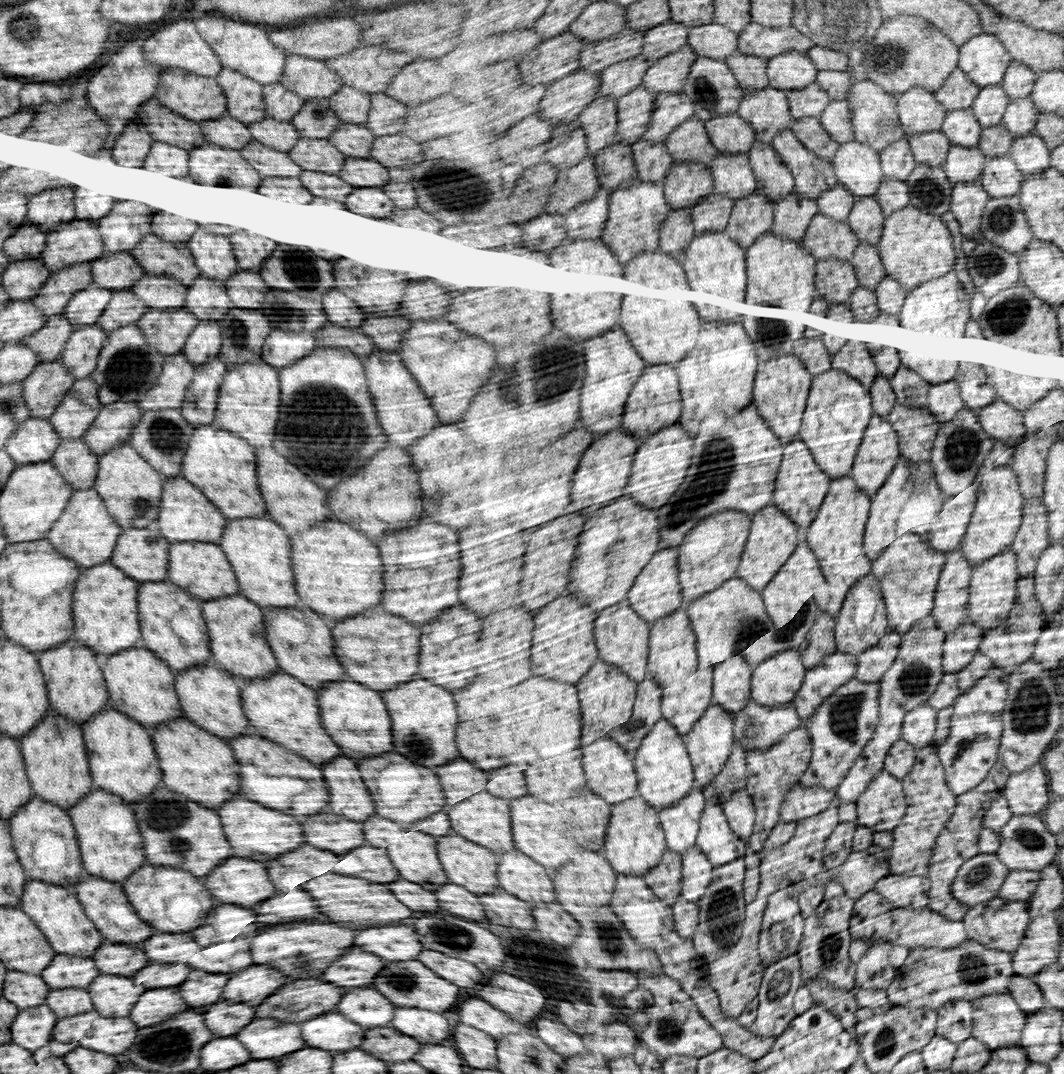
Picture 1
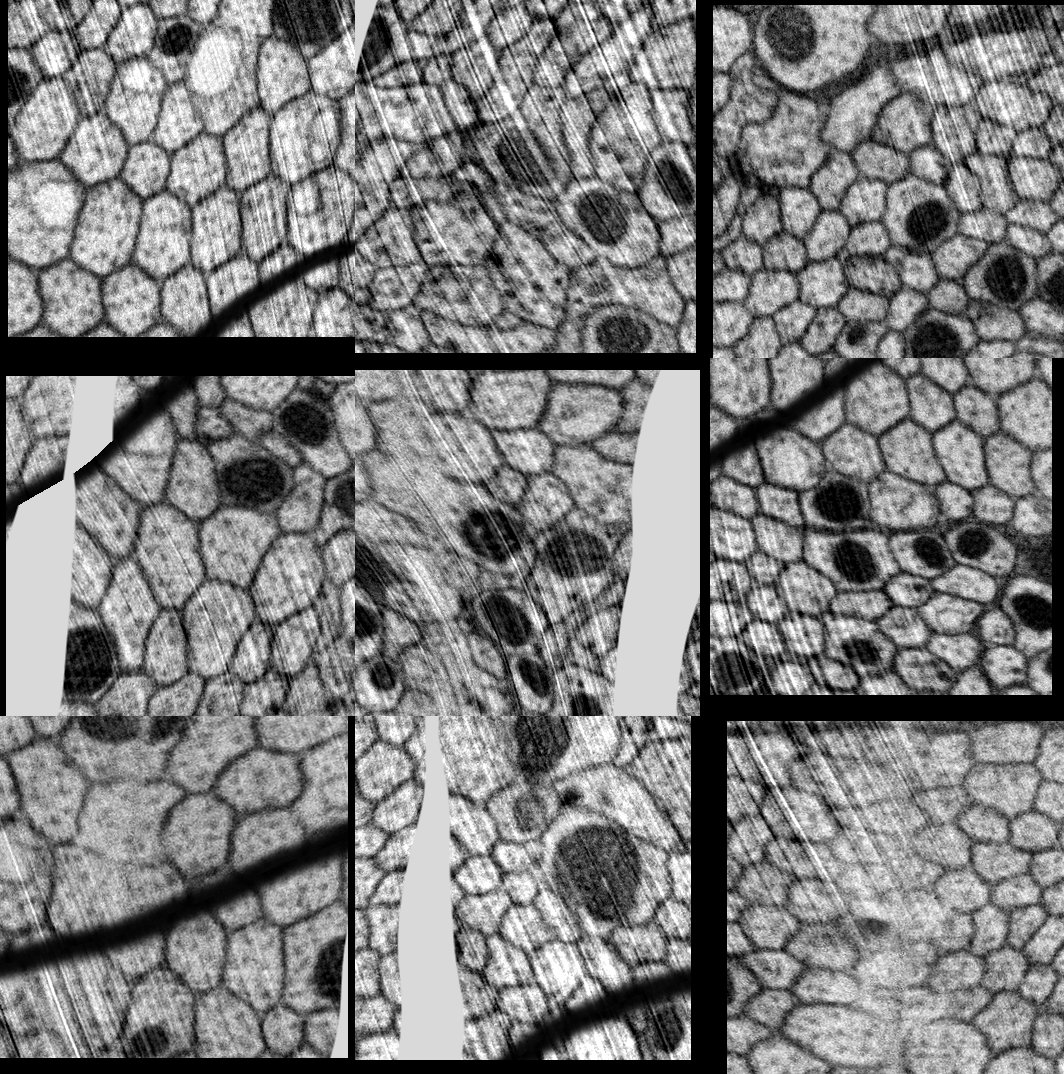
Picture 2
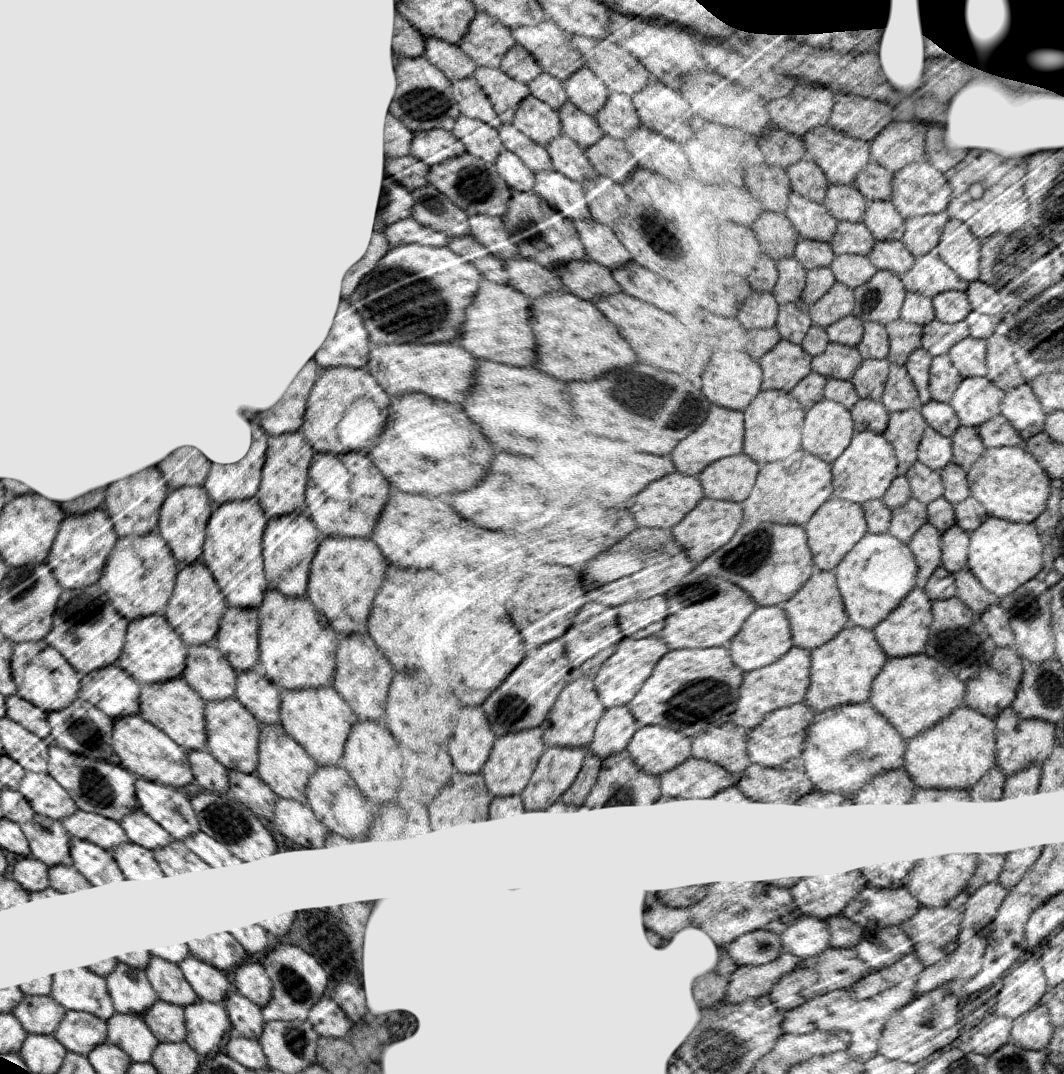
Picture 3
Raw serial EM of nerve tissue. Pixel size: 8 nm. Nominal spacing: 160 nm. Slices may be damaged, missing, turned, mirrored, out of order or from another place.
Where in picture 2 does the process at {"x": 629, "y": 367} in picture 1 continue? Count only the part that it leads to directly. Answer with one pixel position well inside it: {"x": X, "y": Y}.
{"x": 223, "y": 730}

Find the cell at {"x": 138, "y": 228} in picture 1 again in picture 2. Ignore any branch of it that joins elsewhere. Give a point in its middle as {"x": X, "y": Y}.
{"x": 831, "y": 230}

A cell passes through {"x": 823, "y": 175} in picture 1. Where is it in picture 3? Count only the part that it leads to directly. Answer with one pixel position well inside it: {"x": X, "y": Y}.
{"x": 919, "y": 365}

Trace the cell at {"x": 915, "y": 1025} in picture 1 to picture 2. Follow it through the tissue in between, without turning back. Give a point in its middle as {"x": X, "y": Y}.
{"x": 493, "y": 346}

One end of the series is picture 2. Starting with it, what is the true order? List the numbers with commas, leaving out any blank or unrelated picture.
2, 3, 1

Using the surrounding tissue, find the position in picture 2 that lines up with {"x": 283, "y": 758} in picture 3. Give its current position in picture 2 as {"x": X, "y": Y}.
{"x": 1019, "y": 459}

